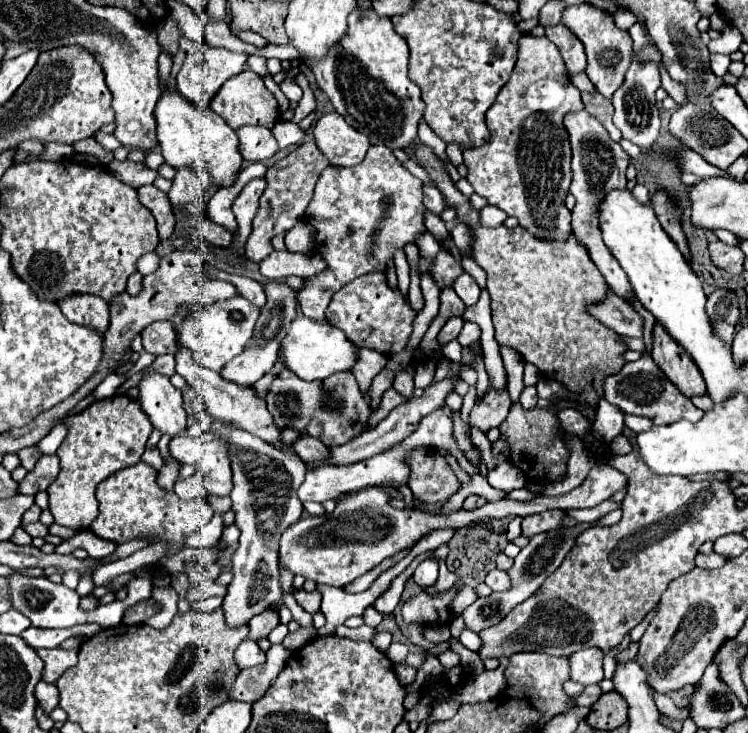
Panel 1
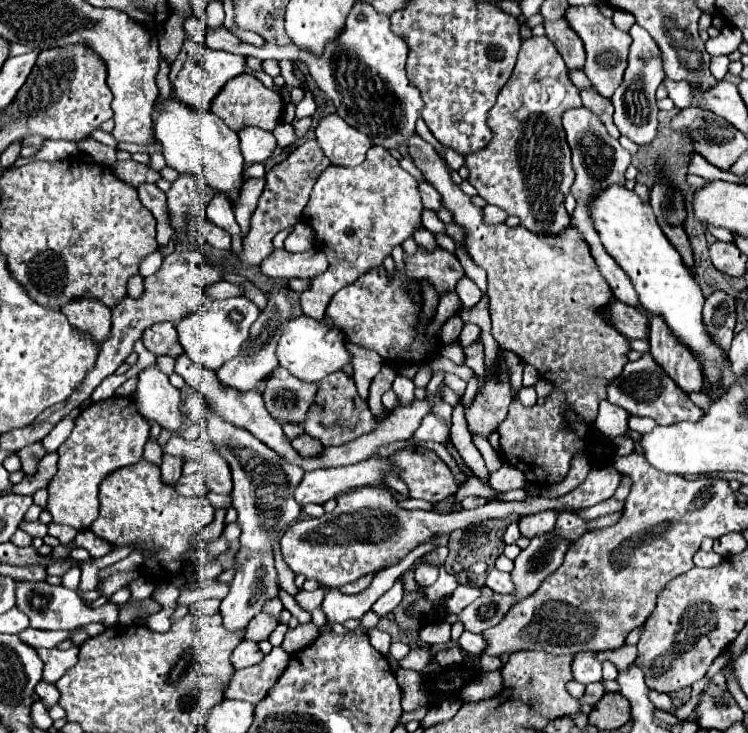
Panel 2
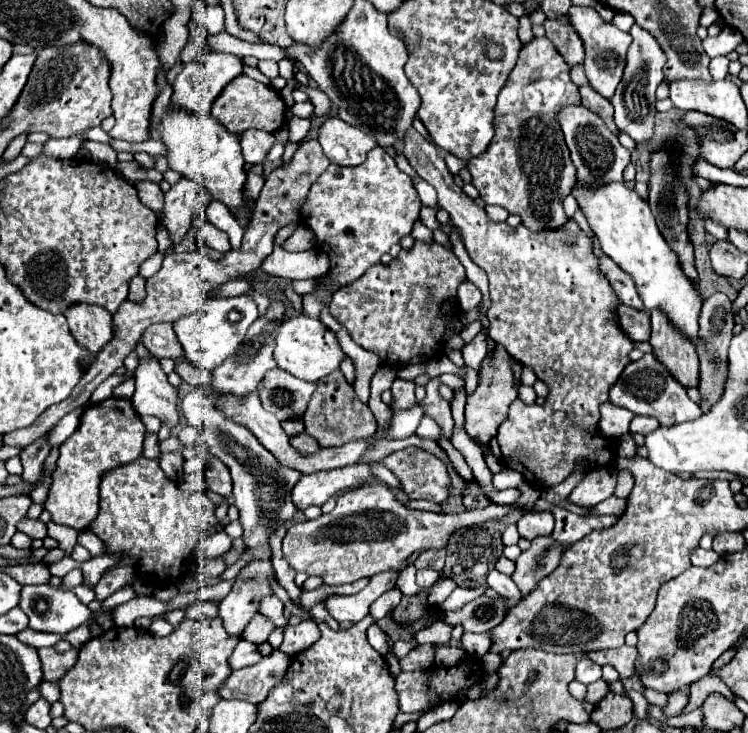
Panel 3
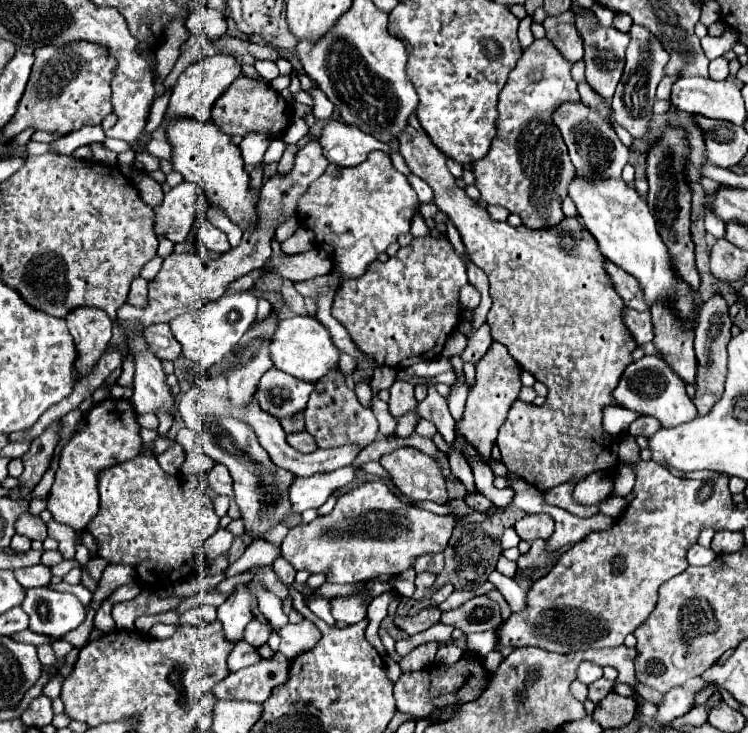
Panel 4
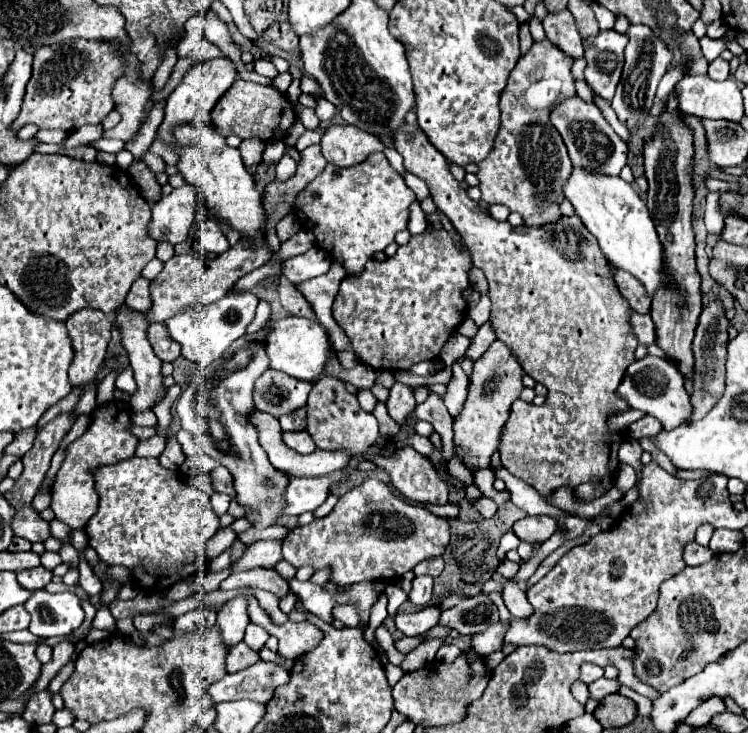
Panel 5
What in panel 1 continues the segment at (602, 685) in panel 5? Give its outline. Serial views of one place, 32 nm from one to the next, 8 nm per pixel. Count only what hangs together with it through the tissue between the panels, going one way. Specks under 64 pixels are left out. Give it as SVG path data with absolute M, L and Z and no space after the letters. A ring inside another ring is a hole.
M586 686L576 698L572 698L572 702L574 704L578 704L578 706L592 706L598 698L600 698L600 694L602 694L602 690L600 690L600 686Z

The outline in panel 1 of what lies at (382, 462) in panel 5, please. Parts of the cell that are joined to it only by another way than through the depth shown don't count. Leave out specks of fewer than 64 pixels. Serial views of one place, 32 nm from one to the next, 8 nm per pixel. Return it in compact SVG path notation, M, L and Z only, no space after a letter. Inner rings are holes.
M418 448L408 456L408 464L412 468L408 486L414 498L426 504L444 502L462 486L446 458L436 450Z

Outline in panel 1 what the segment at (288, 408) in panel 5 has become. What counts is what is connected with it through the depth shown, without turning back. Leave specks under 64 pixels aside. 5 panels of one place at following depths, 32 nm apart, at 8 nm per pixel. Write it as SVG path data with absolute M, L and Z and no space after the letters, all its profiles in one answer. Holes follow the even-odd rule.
M284 370L280 374L280 380L272 382L270 392L266 396L266 406L268 406L268 412L272 414L272 418L276 420L276 426L280 430L294 428L302 434L306 434L306 428L308 428L308 424L310 424L310 420L316 412L336 412L336 410L340 410L340 404L334 402L332 394L324 388L322 380L306 382L306 380L300 380L294 372L288 372L288 370Z

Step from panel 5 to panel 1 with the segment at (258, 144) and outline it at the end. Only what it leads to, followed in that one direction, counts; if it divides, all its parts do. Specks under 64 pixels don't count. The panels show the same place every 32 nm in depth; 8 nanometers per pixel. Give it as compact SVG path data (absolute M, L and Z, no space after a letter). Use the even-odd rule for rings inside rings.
M244 126L236 130L240 140L240 154L248 162L258 162L274 156L278 152L278 142L268 128L262 126Z

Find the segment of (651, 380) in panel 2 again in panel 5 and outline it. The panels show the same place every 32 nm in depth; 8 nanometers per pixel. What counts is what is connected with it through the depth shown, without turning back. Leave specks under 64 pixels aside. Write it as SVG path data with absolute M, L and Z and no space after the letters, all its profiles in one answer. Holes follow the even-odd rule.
M644 356L642 360L636 360L628 366L618 392L616 392L630 408L642 410L662 422L664 430L672 430L692 418L692 404L690 396L684 388L684 378L680 372L676 372L676 366L672 362L658 358L658 356Z

